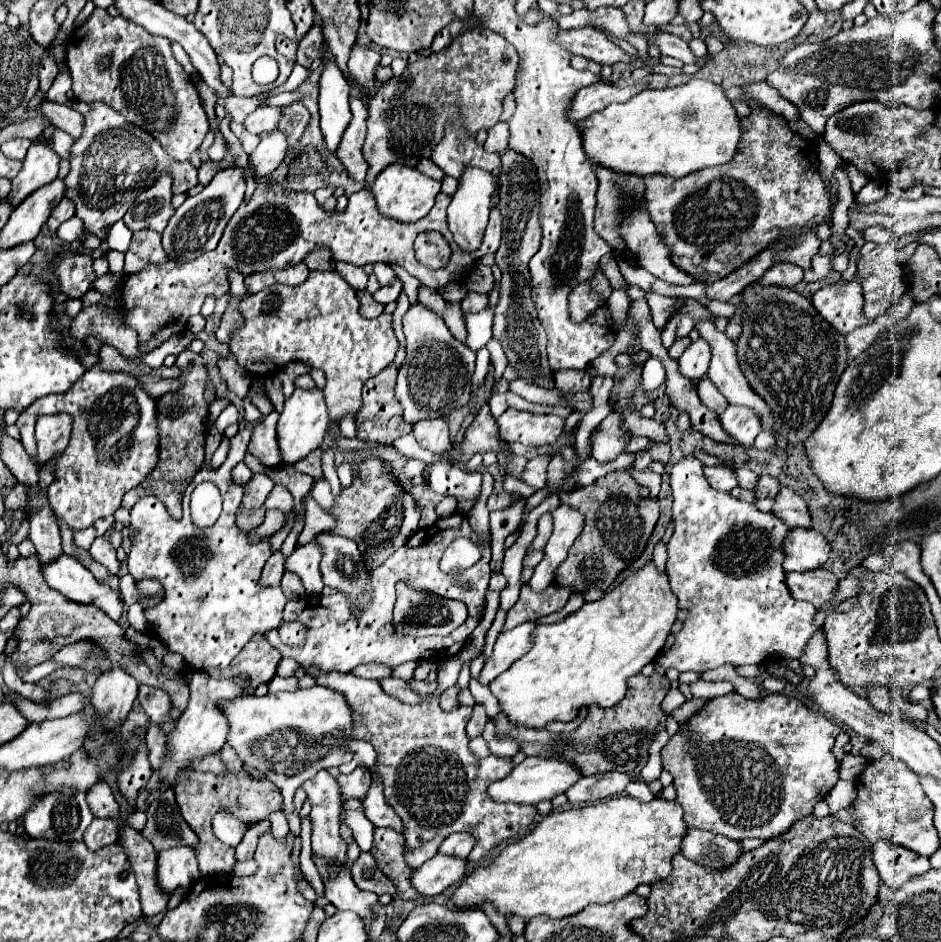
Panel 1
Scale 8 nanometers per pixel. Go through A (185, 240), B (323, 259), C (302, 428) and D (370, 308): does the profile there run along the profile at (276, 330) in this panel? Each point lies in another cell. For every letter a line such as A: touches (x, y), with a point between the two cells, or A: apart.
A: apart
B: touches (321, 269)
C: touches (325, 404)
D: touches (359, 309)

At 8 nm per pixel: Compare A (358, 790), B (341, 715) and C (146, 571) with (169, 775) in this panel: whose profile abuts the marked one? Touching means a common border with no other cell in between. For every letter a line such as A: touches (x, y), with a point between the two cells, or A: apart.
A: apart
B: touches (226, 714)
C: touches (199, 669)

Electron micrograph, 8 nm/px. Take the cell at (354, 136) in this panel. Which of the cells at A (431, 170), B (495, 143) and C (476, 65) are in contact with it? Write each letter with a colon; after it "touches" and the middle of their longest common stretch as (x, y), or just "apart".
A: apart
B: apart
C: touches (363, 143)

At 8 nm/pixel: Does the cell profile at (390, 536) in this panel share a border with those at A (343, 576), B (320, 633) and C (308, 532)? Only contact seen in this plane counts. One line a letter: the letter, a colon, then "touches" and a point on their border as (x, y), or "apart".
A: touches (357, 547)
B: touches (395, 551)
C: touches (334, 518)

